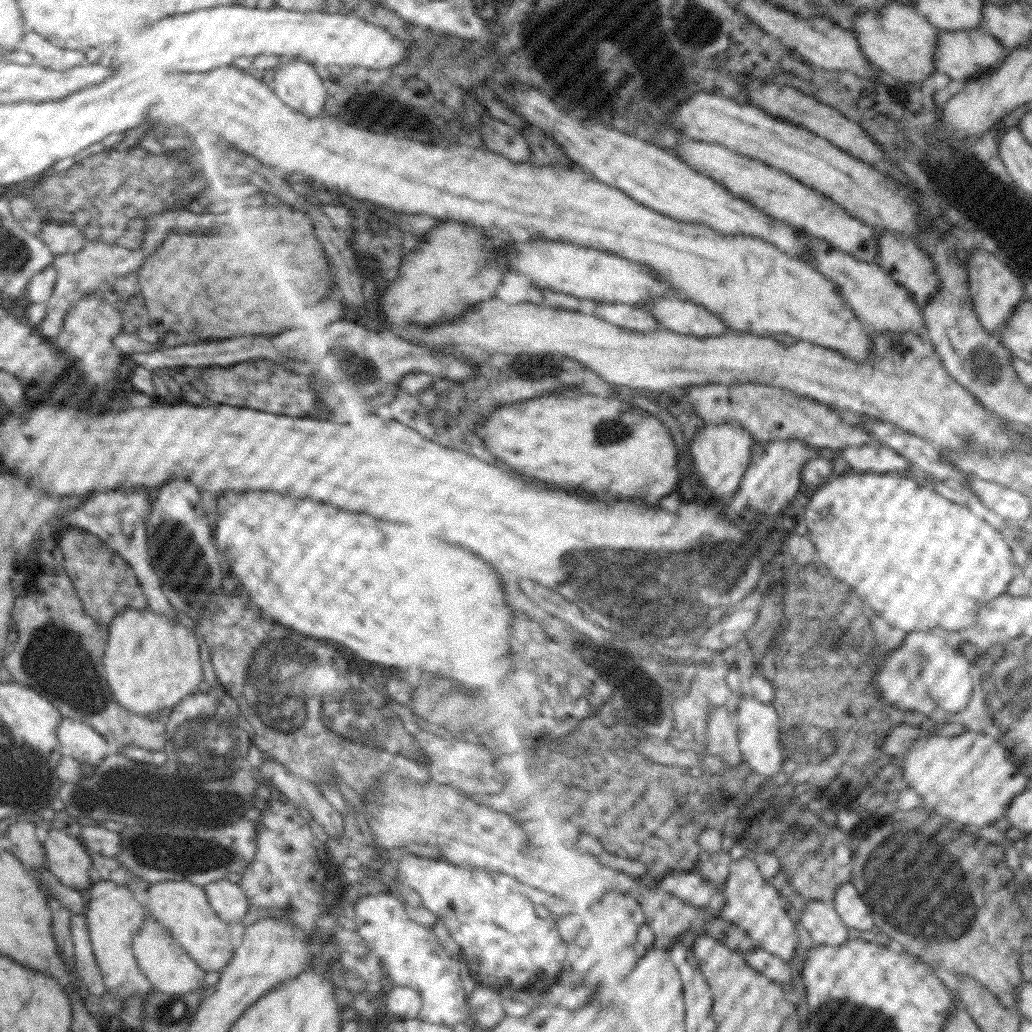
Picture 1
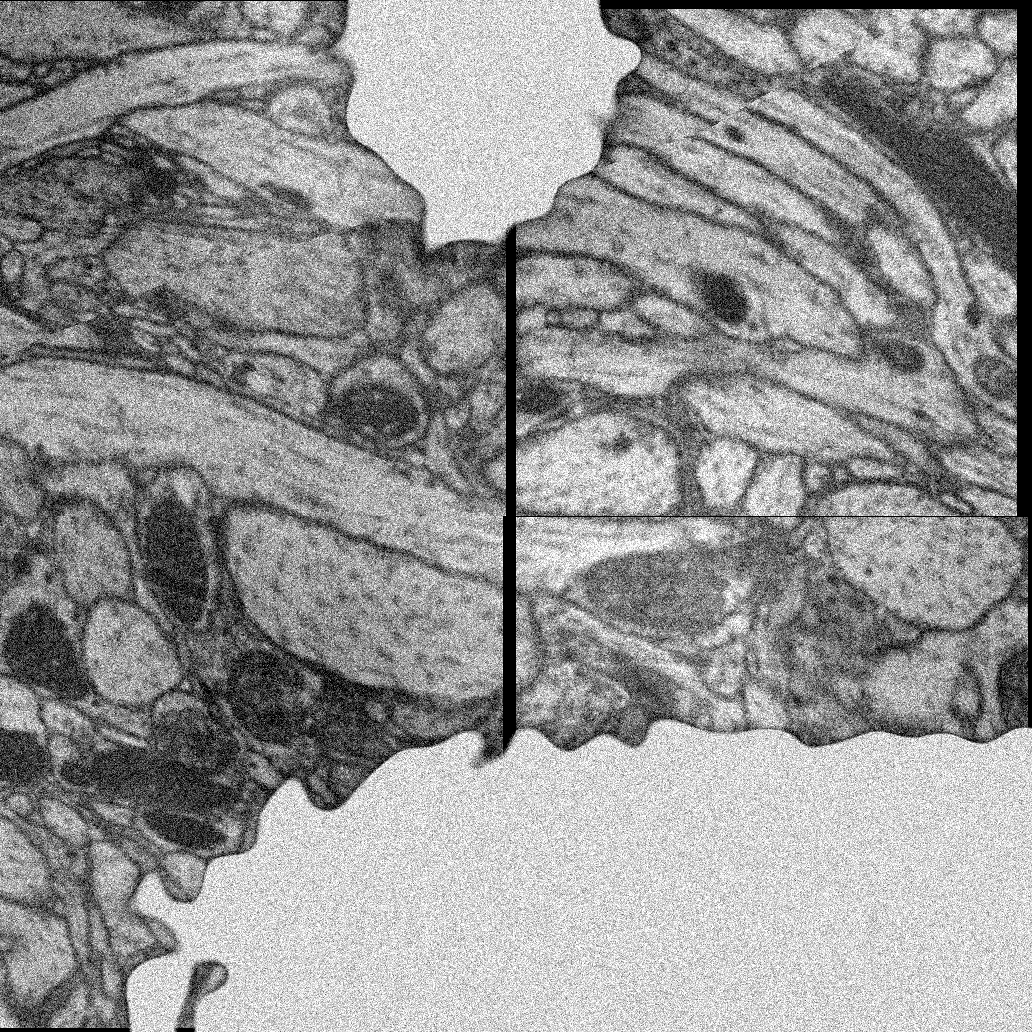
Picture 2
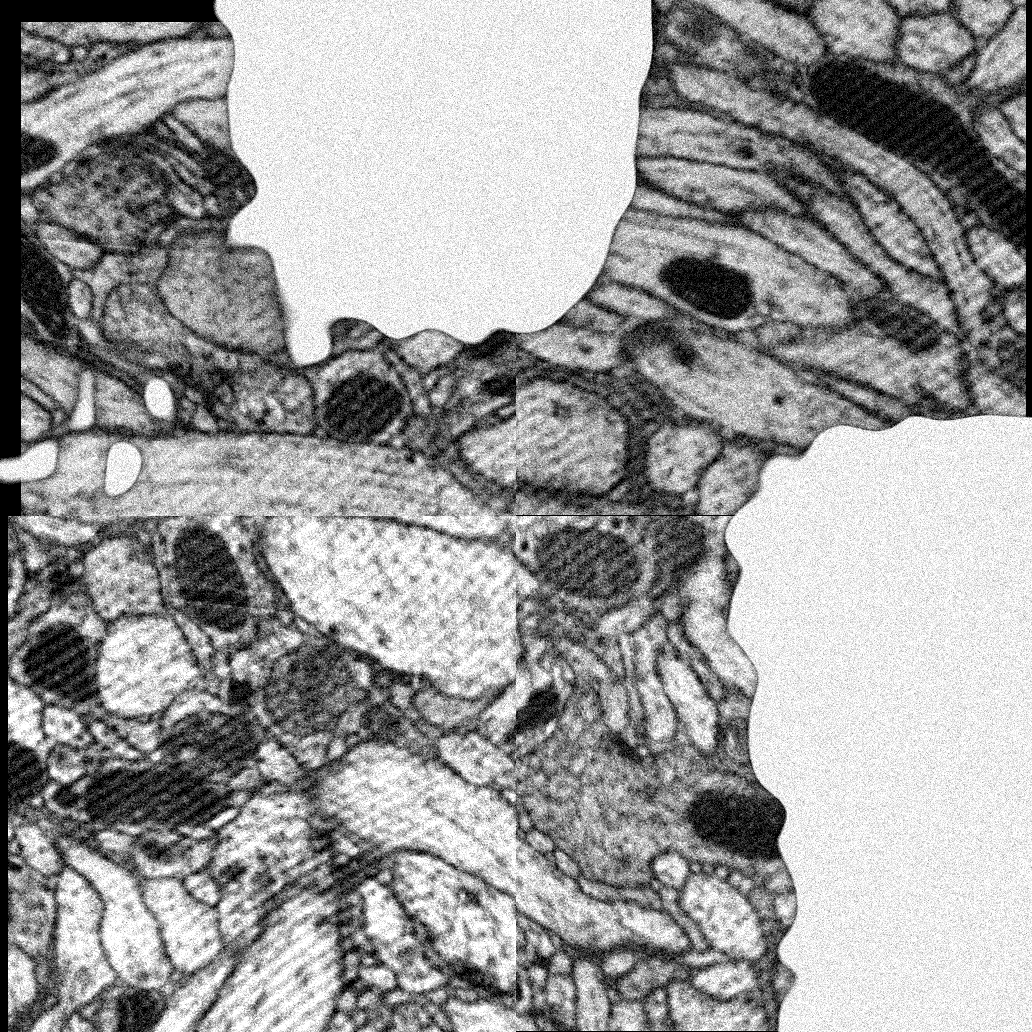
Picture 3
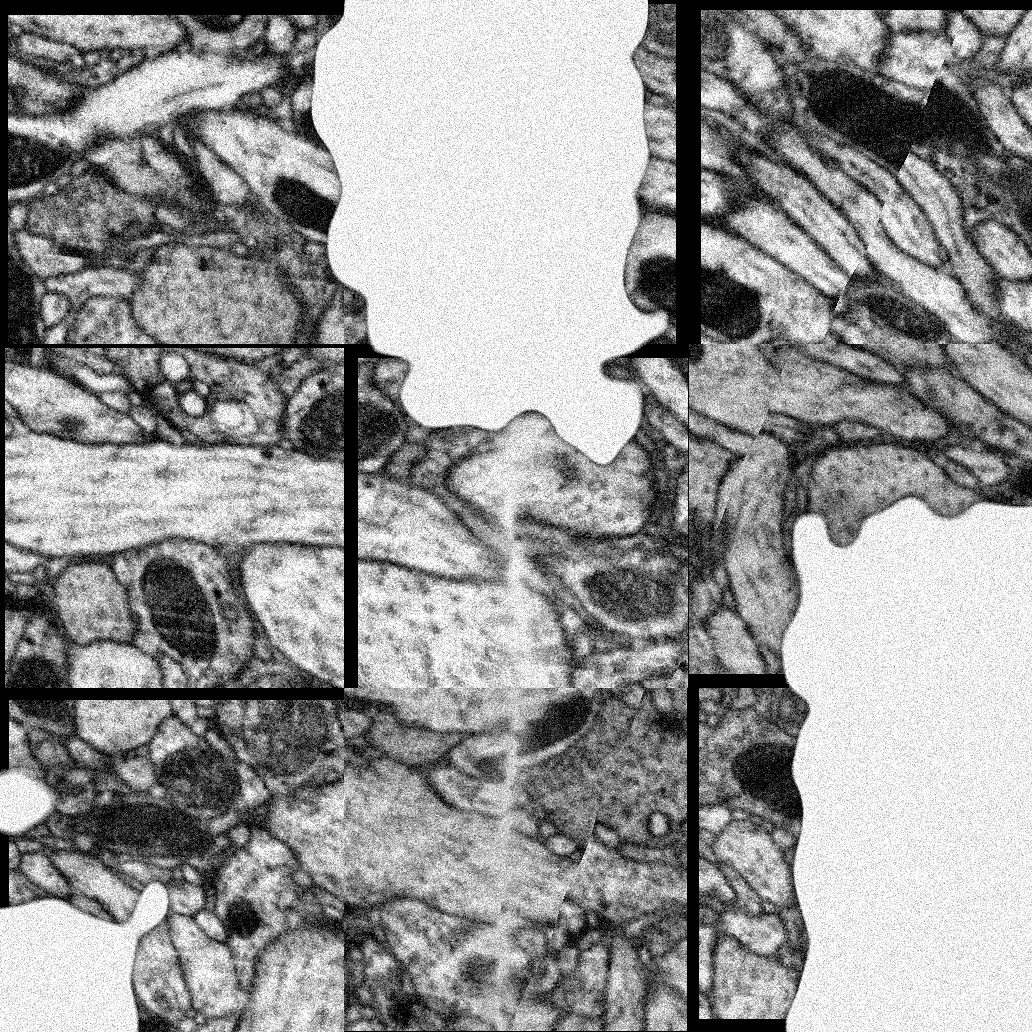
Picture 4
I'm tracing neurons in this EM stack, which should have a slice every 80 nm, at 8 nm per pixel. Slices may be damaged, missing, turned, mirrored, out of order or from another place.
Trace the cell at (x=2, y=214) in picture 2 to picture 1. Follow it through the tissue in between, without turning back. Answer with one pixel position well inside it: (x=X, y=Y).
(x=63, y=239)

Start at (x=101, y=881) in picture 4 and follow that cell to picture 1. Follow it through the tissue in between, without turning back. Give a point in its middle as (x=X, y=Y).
(x=172, y=972)

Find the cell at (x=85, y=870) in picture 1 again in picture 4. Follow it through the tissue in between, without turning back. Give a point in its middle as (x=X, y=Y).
(x=36, y=867)

